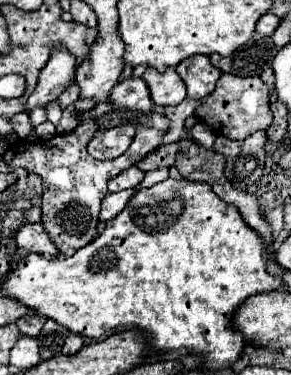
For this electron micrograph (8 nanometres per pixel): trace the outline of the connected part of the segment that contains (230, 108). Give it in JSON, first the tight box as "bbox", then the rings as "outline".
{"bbox":[194,74,272,138],"outline":[[[222,74],[216,90],[200,104],[194,112],[194,116],[204,122],[212,132],[226,138],[242,138],[250,136],[250,132],[256,132],[258,128],[268,128],[272,124],[272,110],[268,104],[272,90],[260,80],[260,76],[234,76],[234,74]]]}

